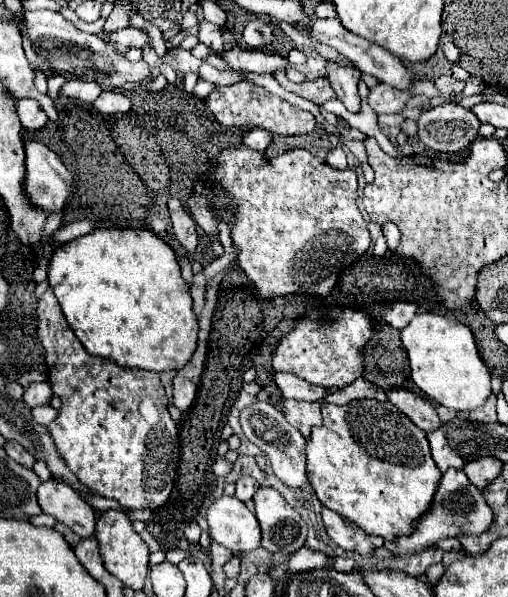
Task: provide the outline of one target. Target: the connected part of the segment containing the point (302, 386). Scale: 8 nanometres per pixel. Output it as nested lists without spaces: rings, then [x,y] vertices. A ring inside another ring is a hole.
[[[274,373],[274,383],[280,389],[284,399],[302,399],[302,401],[318,401],[326,395],[324,387],[312,385],[294,373]]]

